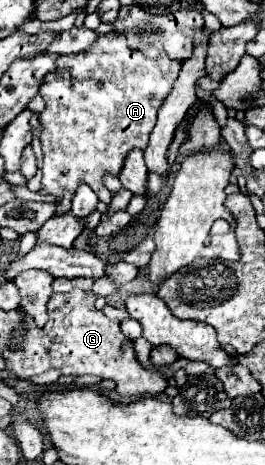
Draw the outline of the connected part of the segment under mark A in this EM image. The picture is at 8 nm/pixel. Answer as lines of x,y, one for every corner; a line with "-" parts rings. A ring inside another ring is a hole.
108,32
96,40
96,44
84,52
60,56
56,70
44,76
40,94
46,108
40,114
40,142
42,142
42,190
52,194
56,200
64,196
64,190
76,192
78,184
88,184
94,192
104,186
104,176
120,176
122,164
132,150
146,150
150,132
156,124
156,112
162,100
170,94
174,80
178,78
182,62
170,60
168,56
146,58
138,50
130,50
126,34

